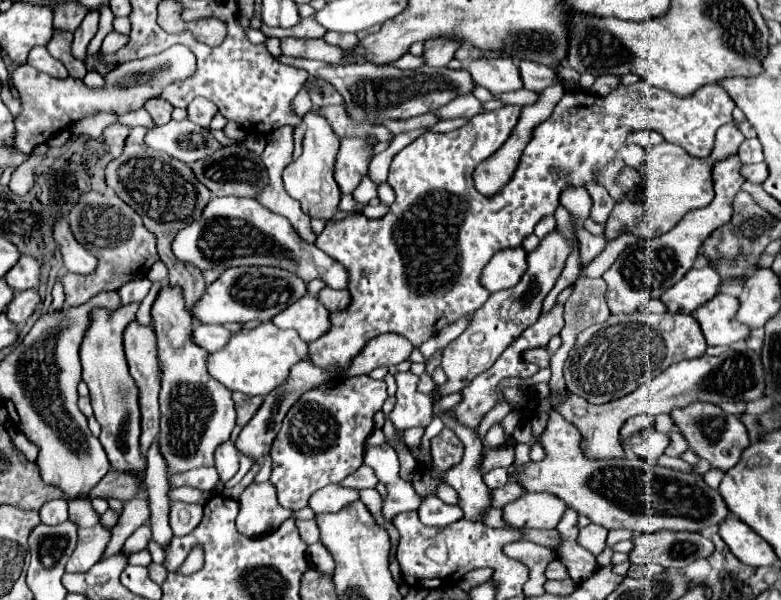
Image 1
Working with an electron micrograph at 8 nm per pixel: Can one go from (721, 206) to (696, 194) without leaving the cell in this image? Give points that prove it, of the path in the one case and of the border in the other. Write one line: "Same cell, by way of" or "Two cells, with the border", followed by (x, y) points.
Two cells, with the border (674, 227), (691, 210), (704, 208), (713, 201), (714, 182), (712, 179), (712, 169), (717, 162), (720, 162)

